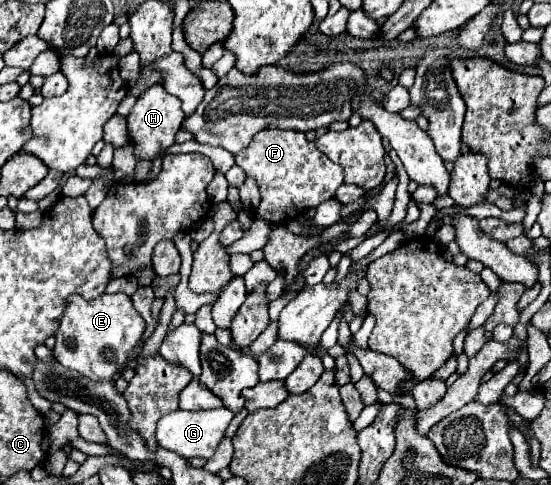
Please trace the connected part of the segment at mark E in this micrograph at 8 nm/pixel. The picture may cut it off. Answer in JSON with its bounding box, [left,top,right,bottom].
[54,294,146,382]

